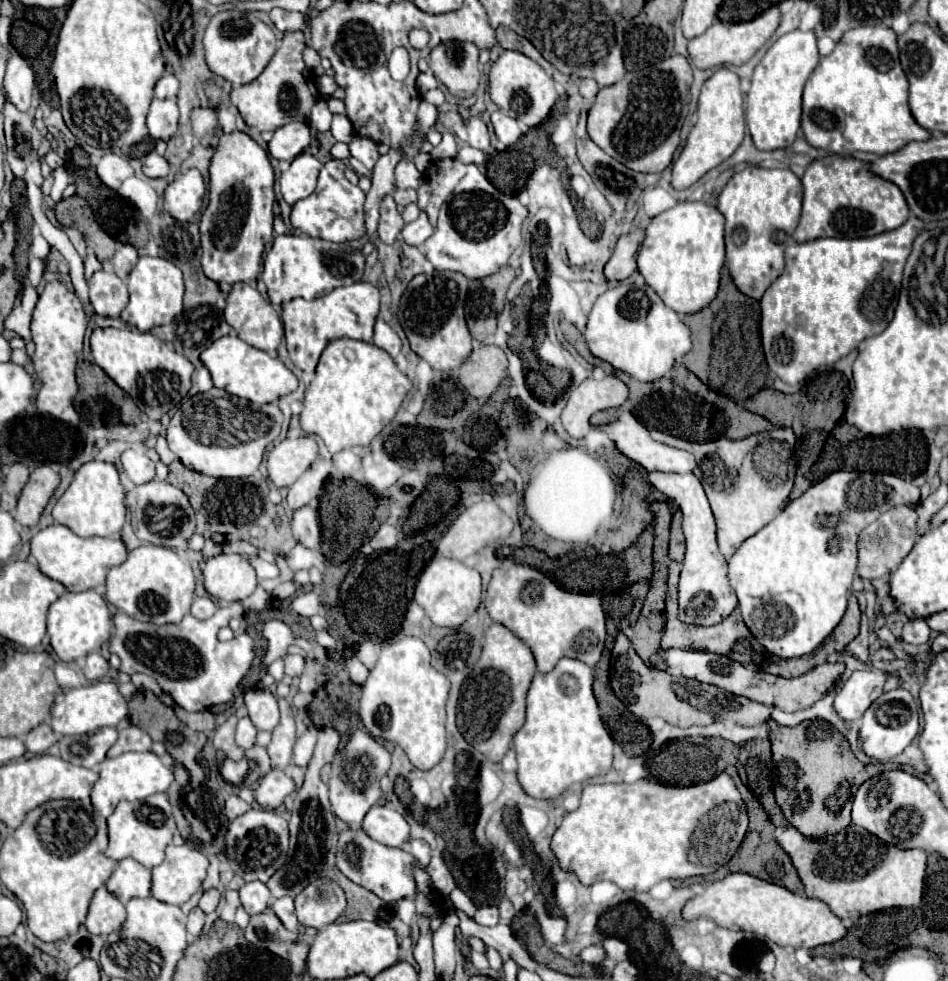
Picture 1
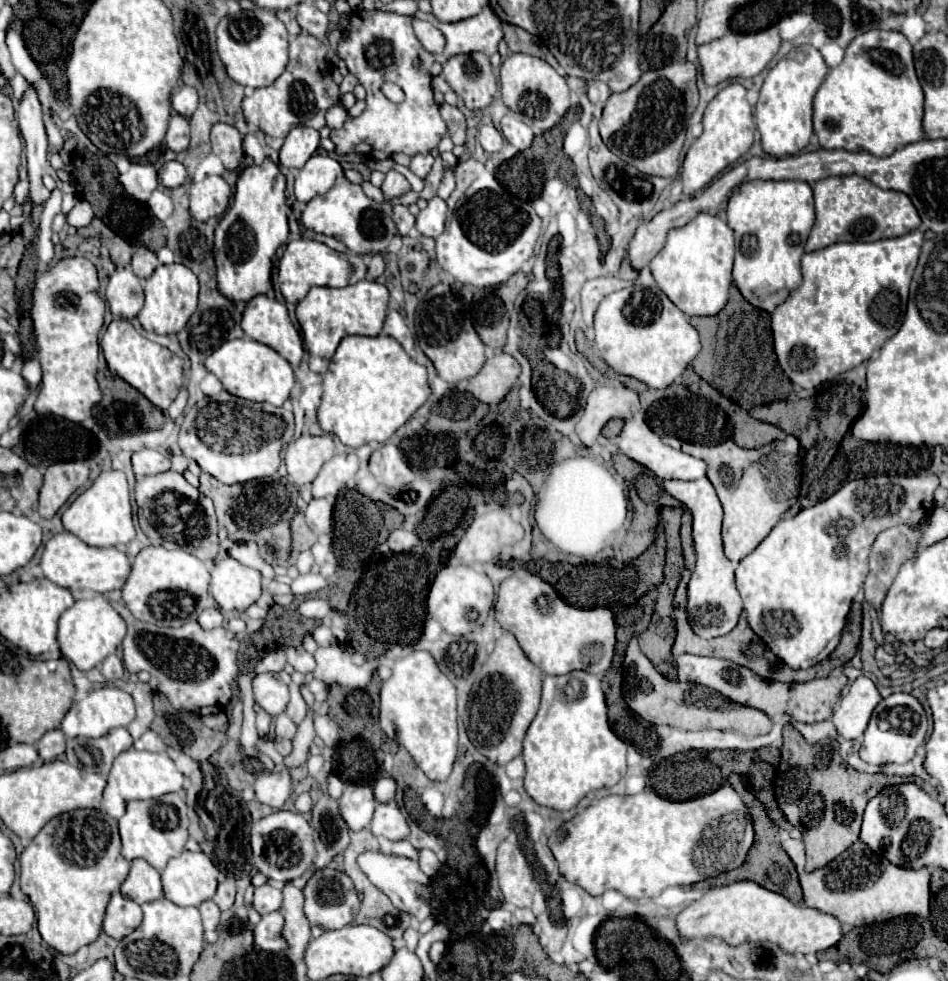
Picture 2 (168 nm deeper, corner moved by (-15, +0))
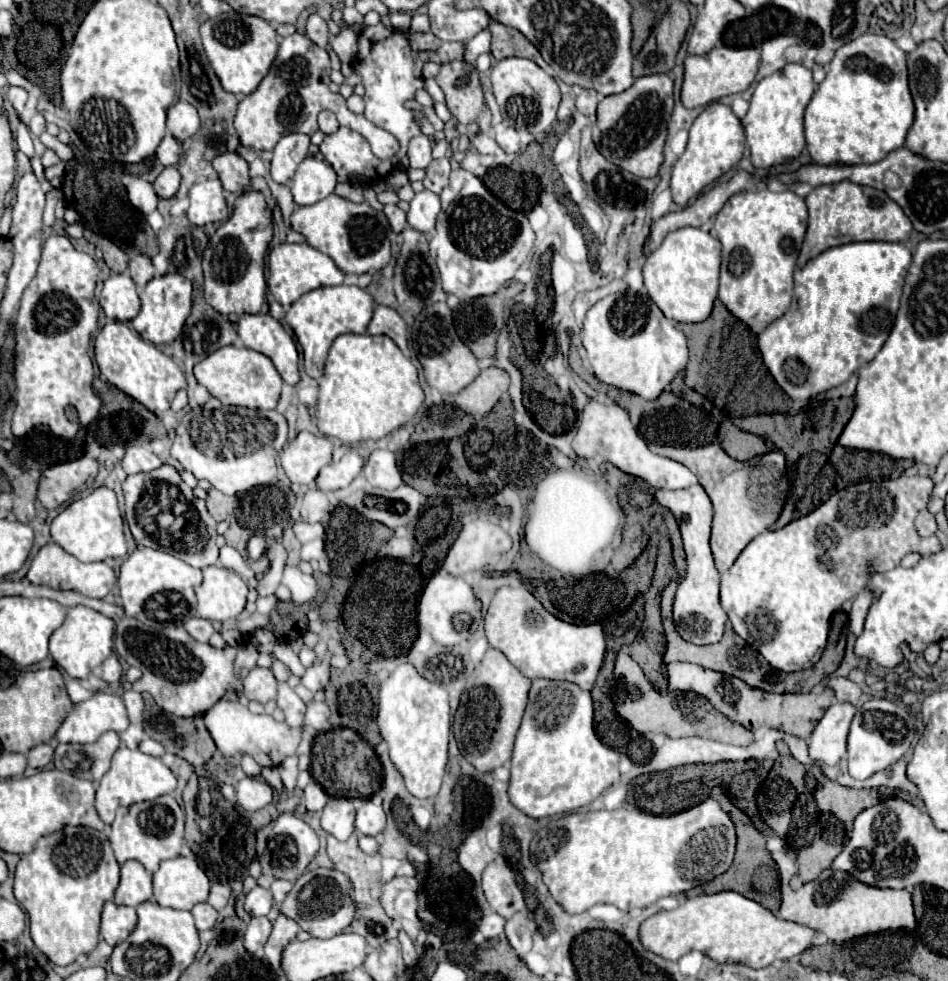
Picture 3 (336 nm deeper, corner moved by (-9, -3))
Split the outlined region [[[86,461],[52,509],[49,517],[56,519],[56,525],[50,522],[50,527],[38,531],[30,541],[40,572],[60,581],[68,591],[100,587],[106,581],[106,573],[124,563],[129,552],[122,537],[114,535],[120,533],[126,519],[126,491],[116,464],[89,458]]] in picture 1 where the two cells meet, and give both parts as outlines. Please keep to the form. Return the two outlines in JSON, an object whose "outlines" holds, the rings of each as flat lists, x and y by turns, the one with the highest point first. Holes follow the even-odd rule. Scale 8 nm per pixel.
{"outlines":[[[86,459,66,489,66,493,56,501,50,519,56,519,56,523,67,525,72,532,80,537,93,535,110,537,114,533,120,533,126,519,126,491,120,483,120,475,116,464,107,461,92,461]],[[50,522,50,527,38,531,32,541,32,557,37,561,40,572,56,581,60,581,68,591,88,591,96,589,106,581,106,573,111,567,126,561,128,550,120,535,110,537,80,537,67,525]]]}

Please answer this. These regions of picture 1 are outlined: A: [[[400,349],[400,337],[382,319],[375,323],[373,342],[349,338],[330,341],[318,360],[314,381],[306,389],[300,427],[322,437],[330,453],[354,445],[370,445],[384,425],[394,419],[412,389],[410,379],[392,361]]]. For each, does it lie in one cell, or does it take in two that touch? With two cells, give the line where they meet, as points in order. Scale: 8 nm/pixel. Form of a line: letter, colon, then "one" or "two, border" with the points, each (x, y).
A: two, border (372, 344), (382, 348), (391, 357)

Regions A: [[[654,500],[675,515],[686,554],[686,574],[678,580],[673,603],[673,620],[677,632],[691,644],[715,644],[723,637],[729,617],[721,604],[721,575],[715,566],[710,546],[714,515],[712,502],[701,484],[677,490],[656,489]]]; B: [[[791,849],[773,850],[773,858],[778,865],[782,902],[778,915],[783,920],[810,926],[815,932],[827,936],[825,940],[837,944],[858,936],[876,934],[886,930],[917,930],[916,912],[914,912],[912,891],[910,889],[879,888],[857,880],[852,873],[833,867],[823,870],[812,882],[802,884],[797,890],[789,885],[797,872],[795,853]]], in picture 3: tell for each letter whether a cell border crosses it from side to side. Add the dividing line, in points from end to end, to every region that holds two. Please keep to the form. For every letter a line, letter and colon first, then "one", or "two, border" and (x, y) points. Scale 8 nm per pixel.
A: one
B: one

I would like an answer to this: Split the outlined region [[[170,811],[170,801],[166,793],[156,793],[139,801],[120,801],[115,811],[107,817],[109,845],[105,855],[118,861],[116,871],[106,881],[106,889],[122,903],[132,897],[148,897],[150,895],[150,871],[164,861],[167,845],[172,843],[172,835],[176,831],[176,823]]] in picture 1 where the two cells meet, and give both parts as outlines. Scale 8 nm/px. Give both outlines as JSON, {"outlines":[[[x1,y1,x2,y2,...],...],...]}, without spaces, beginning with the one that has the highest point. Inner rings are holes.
{"outlines":[[[156,793,139,801,120,801,112,815,107,817,109,845,105,855,113,861,130,858,146,869,152,869,164,861,165,850,172,843,177,828,174,821,166,793]],[[130,858,118,861,116,871,106,881,106,889,122,903,127,903,132,897,148,897,150,885,150,871]]]}

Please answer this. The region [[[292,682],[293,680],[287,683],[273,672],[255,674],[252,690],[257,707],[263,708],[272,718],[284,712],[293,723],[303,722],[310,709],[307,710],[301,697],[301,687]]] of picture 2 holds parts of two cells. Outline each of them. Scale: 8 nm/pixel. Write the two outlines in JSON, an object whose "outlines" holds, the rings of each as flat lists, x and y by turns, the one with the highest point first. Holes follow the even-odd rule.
{"outlines":[[[273,672,255,674,252,690,257,707,263,708,272,718,283,713,290,701,288,683]],[[293,680,288,683,290,701,284,713,286,713,293,723,300,724,304,721,307,714,310,713,310,709,307,710,307,705,305,705,305,701,303,701,303,697,301,697,301,687,292,682]]]}

